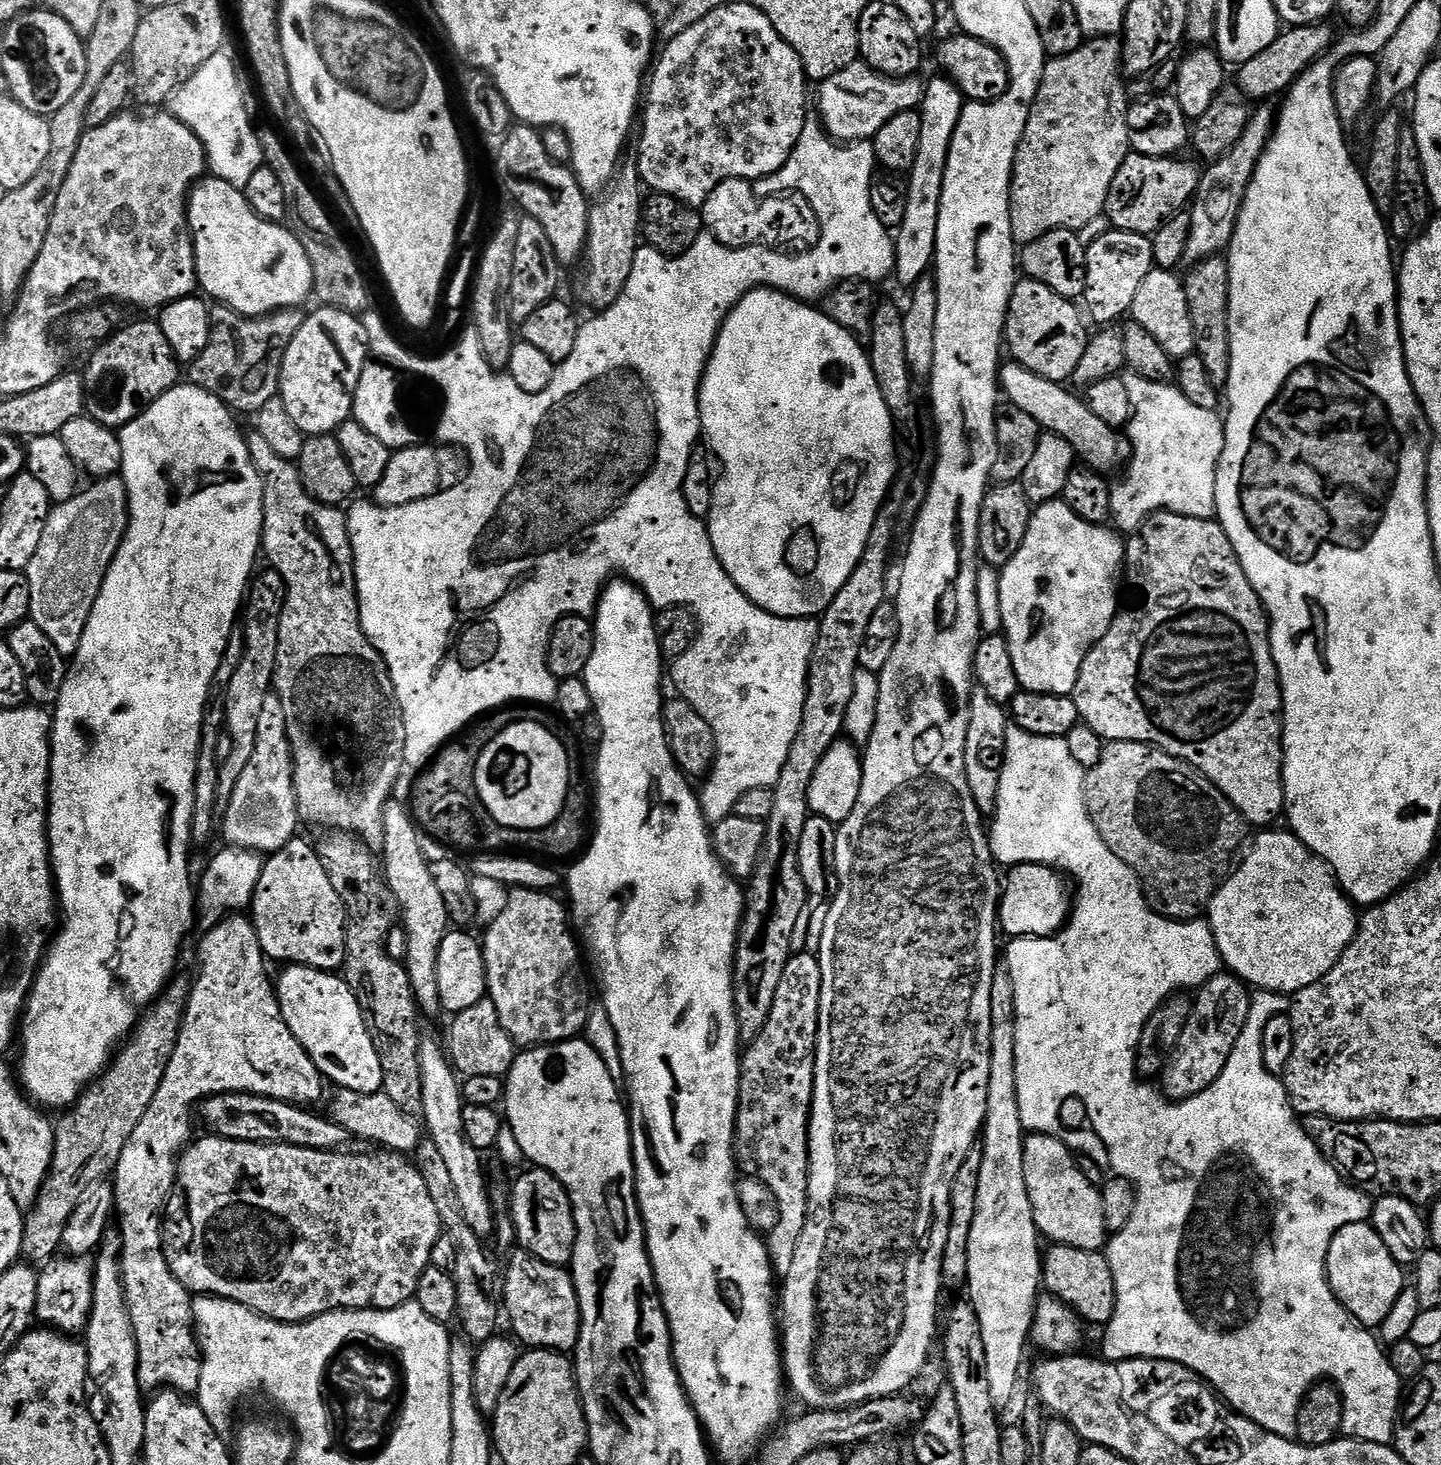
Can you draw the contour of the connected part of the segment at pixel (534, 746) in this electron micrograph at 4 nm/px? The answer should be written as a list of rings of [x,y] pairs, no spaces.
[[[528,718],[504,728],[480,751],[476,763],[476,789],[486,810],[500,823],[501,829],[535,830],[548,828],[560,816],[564,801],[568,798],[570,775],[568,776],[568,752],[564,744],[548,728]]]

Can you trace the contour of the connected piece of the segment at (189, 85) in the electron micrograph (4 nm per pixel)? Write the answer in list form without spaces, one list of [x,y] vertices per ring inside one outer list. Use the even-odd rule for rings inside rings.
[[[221,50],[214,54],[212,58],[206,59],[202,66],[198,67],[192,77],[184,83],[170,99],[170,111],[172,115],[178,117],[202,142],[202,146],[208,149],[208,167],[211,175],[217,180],[230,182],[238,189],[243,190],[246,182],[250,182],[250,177],[254,170],[265,167],[266,161],[263,152],[260,151],[258,134],[250,117],[250,109],[244,104],[246,92],[240,89],[240,76],[236,73],[236,64],[227,56],[227,51]],[[244,152],[252,152],[248,156],[248,165],[244,168]]]

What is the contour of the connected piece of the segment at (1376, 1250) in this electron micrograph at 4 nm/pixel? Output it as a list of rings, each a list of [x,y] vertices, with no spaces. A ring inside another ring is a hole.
[[[1371,1223],[1342,1226],[1330,1242],[1328,1251],[1328,1281],[1340,1305],[1350,1313],[1357,1324],[1372,1330],[1390,1314],[1398,1294],[1404,1291],[1405,1269],[1386,1248]]]

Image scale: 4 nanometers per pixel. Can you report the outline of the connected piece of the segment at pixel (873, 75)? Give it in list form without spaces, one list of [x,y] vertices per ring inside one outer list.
[[[857,58],[846,70],[830,74],[830,78],[819,81],[819,119],[825,132],[837,142],[868,142],[899,112],[919,109],[924,95],[923,81],[918,78],[893,78],[876,72]]]

